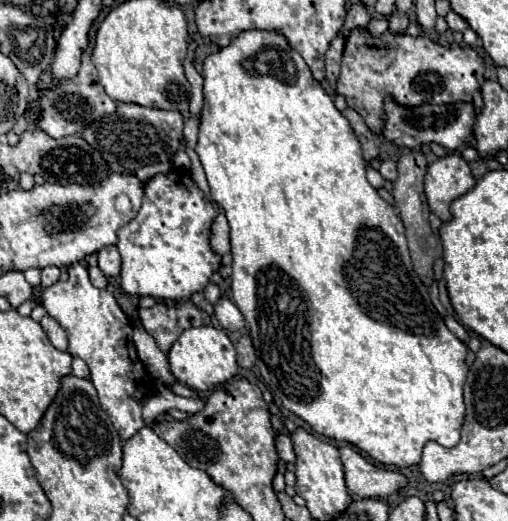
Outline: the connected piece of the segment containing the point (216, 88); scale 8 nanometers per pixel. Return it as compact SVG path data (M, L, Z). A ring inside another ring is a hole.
M248 30L248 32L242 32L238 38L232 40L230 46L226 48L220 48L216 54L210 54L204 62L204 108L202 108L202 124L200 124L200 134L198 134L198 144L196 144L196 152L200 156L200 162L204 166L204 172L206 172L206 178L208 178L208 184L210 184L210 192L212 192L212 198L218 202L218 206L224 210L226 218L228 218L228 224L230 224L230 246L232 246L232 300L234 304L240 308L240 312L244 314L246 322L248 322L248 328L250 328L250 336L252 336L252 342L254 342L254 348L256 348L256 366L264 378L264 382L270 386L272 394L282 402L284 408L288 408L290 412L294 412L296 416L300 416L302 420L306 420L314 432L322 434L322 436L328 436L328 438L334 438L334 440L346 440L348 444L354 444L356 448L360 448L362 452L366 452L368 456L372 456L376 462L384 464L384 466L396 466L396 468L410 468L410 466L416 466L420 464L420 458L422 458L422 448L428 440L432 442L438 442L440 446L446 446L446 448L452 448L460 442L460 428L462 428L462 422L464 422L465 416L465 404L462 400L462 386L464 386L464 380L466 380L466 374L468 374L468 368L466 368L466 344L460 342L444 324L442 316L436 312L436 308L432 306L430 302L430 296L428 296L428 290L424 286L424 282L418 278L418 274L414 272L412 268L412 262L410 262L410 254L408 254L408 246L406 246L406 236L404 236L404 226L402 226L402 220L400 216L396 214L394 206L390 206L388 202L384 202L376 188L372 188L366 180L366 162L362 158L362 152L360 152L360 142L356 140L348 120L338 112L338 108L334 106L334 102L330 100L330 96L324 92L324 88L312 78L312 72L310 68L306 66L306 62L302 60L302 56L298 52L294 52L290 48L290 44L286 42L284 36L280 34L274 34L274 32L260 32L260 30Z

